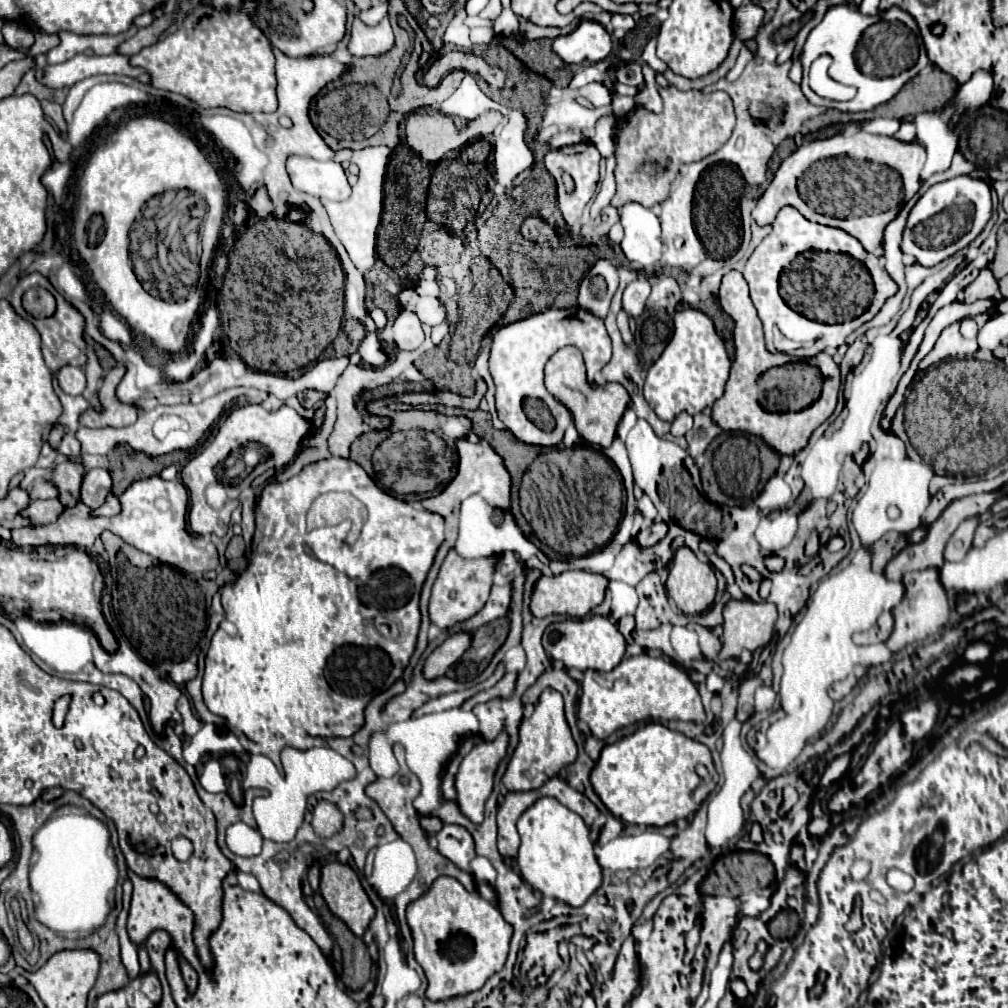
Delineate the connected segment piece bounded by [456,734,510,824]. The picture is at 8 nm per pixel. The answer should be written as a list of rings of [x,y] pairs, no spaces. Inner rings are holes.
[[[498,734],[494,740],[490,742],[480,742],[476,744],[470,754],[462,760],[460,764],[460,770],[456,774],[456,792],[458,792],[458,798],[456,798],[456,804],[460,806],[462,814],[468,816],[474,824],[480,824],[482,818],[484,818],[484,804],[494,788],[494,776],[496,776],[496,770],[500,766],[500,762],[504,760],[506,752],[508,752],[508,734]]]

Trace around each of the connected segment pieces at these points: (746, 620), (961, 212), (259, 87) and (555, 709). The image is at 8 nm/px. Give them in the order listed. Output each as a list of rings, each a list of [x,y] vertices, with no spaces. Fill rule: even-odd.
[[[730,600],[724,606],[724,634],[720,658],[740,658],[744,650],[754,652],[760,646],[766,646],[772,638],[776,624],[776,606],[770,602],[752,602],[752,600]]]
[[[956,176],[928,188],[908,214],[904,228],[902,252],[916,258],[922,266],[936,266],[968,246],[986,226],[992,216],[990,184],[970,176]]]
[[[248,2],[230,10],[200,4],[182,20],[174,34],[146,46],[130,62],[150,72],[152,86],[180,92],[202,108],[226,106],[236,112],[274,112],[274,54],[264,32],[252,24],[250,12],[254,12],[254,4]]]
[[[548,688],[542,692],[540,702],[534,706],[532,716],[524,718],[524,722],[520,724],[520,742],[516,746],[516,752],[508,764],[502,782],[508,792],[536,790],[550,778],[558,776],[562,768],[576,762],[576,756],[578,756],[576,742],[564,716],[564,700],[556,690]]]

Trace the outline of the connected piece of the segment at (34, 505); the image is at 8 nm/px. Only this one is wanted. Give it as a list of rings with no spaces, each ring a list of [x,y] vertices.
[[[32,500],[30,506],[22,514],[28,516],[32,520],[32,524],[42,526],[42,524],[54,522],[60,516],[62,508],[64,506],[60,504],[60,500]]]

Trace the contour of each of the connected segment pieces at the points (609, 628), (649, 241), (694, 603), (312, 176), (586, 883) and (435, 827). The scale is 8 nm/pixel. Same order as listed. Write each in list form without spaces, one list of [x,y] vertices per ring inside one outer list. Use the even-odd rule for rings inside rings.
[[[588,616],[582,620],[564,620],[550,624],[542,636],[542,646],[554,660],[564,662],[566,668],[576,668],[582,672],[588,668],[608,672],[622,662],[626,652],[624,636],[616,628],[616,624],[612,624],[604,616]]]
[[[636,202],[624,204],[620,212],[620,222],[624,226],[622,252],[630,262],[636,262],[642,268],[654,266],[660,260],[662,250],[658,216]]]
[[[687,546],[679,547],[668,566],[668,596],[686,616],[696,616],[715,602],[717,578],[714,568],[696,558]]]
[[[290,156],[286,168],[296,190],[308,192],[322,200],[344,200],[350,196],[346,172],[334,160],[318,162],[314,158]]]
[[[540,798],[518,820],[518,834],[522,838],[518,850],[518,864],[522,878],[540,894],[580,908],[602,884],[602,868],[594,854],[590,830],[586,822],[556,802],[556,798]]]
[[[422,816],[420,818],[420,824],[422,824],[422,828],[428,832],[428,834],[436,834],[440,828],[442,828],[442,820],[440,818],[436,818],[436,816]]]

